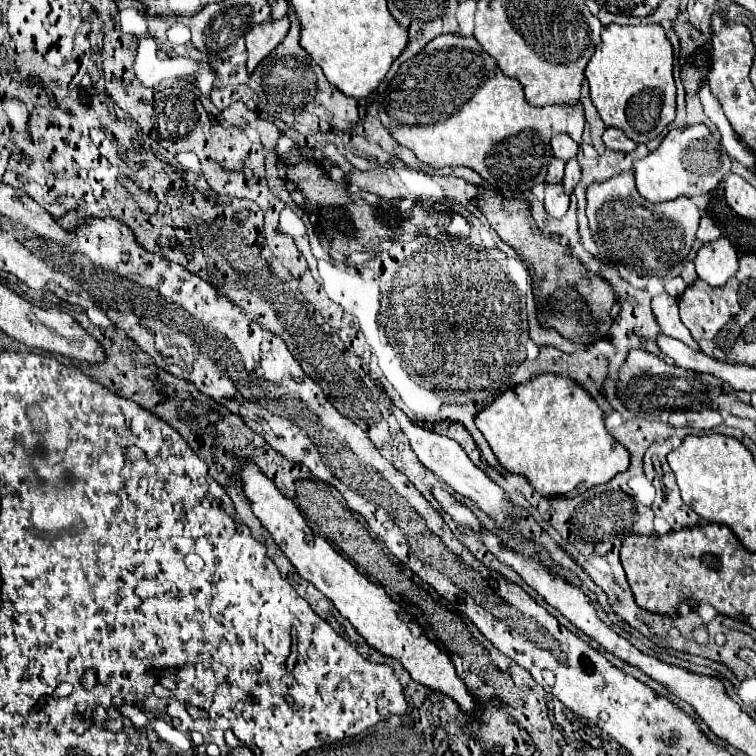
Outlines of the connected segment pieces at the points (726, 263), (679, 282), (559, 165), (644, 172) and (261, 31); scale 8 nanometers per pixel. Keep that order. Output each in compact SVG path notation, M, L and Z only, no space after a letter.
M725 238L703 244L695 258L697 276L703 278L709 286L725 286L739 270L739 252Z
M675 276L675 278L671 278L671 280L665 284L665 292L667 292L669 296L673 296L673 298L679 298L679 296L685 292L685 288L687 288L687 284L685 284L685 280L683 280L681 276Z
M555 158L547 170L547 182L559 182L563 180L563 174L565 174L565 162L561 158Z
M693 124L681 130L669 130L661 146L633 166L639 194L649 202L667 202L677 196L697 196L711 192L731 172L729 154L713 138L705 124Z
M281 18L281 20L269 20L263 22L261 26L253 26L247 36L245 36L245 44L247 44L247 70L253 72L253 68L287 36L289 32L289 18Z

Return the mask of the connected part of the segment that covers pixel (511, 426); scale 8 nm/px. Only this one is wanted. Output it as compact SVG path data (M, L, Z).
M541 374L525 384L519 384L491 402L475 416L475 424L495 452L499 464L509 472L523 474L531 486L545 498L561 496L575 498L585 490L609 482L613 476L625 472L631 464L629 450L617 442L605 428L605 414L589 392L569 376Z

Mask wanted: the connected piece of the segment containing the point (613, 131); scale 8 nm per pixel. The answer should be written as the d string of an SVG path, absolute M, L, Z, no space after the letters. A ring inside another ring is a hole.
M607 128L603 132L603 142L607 148L611 150L621 150L621 152L631 152L637 148L637 144L633 140L629 140L621 130L617 128Z

